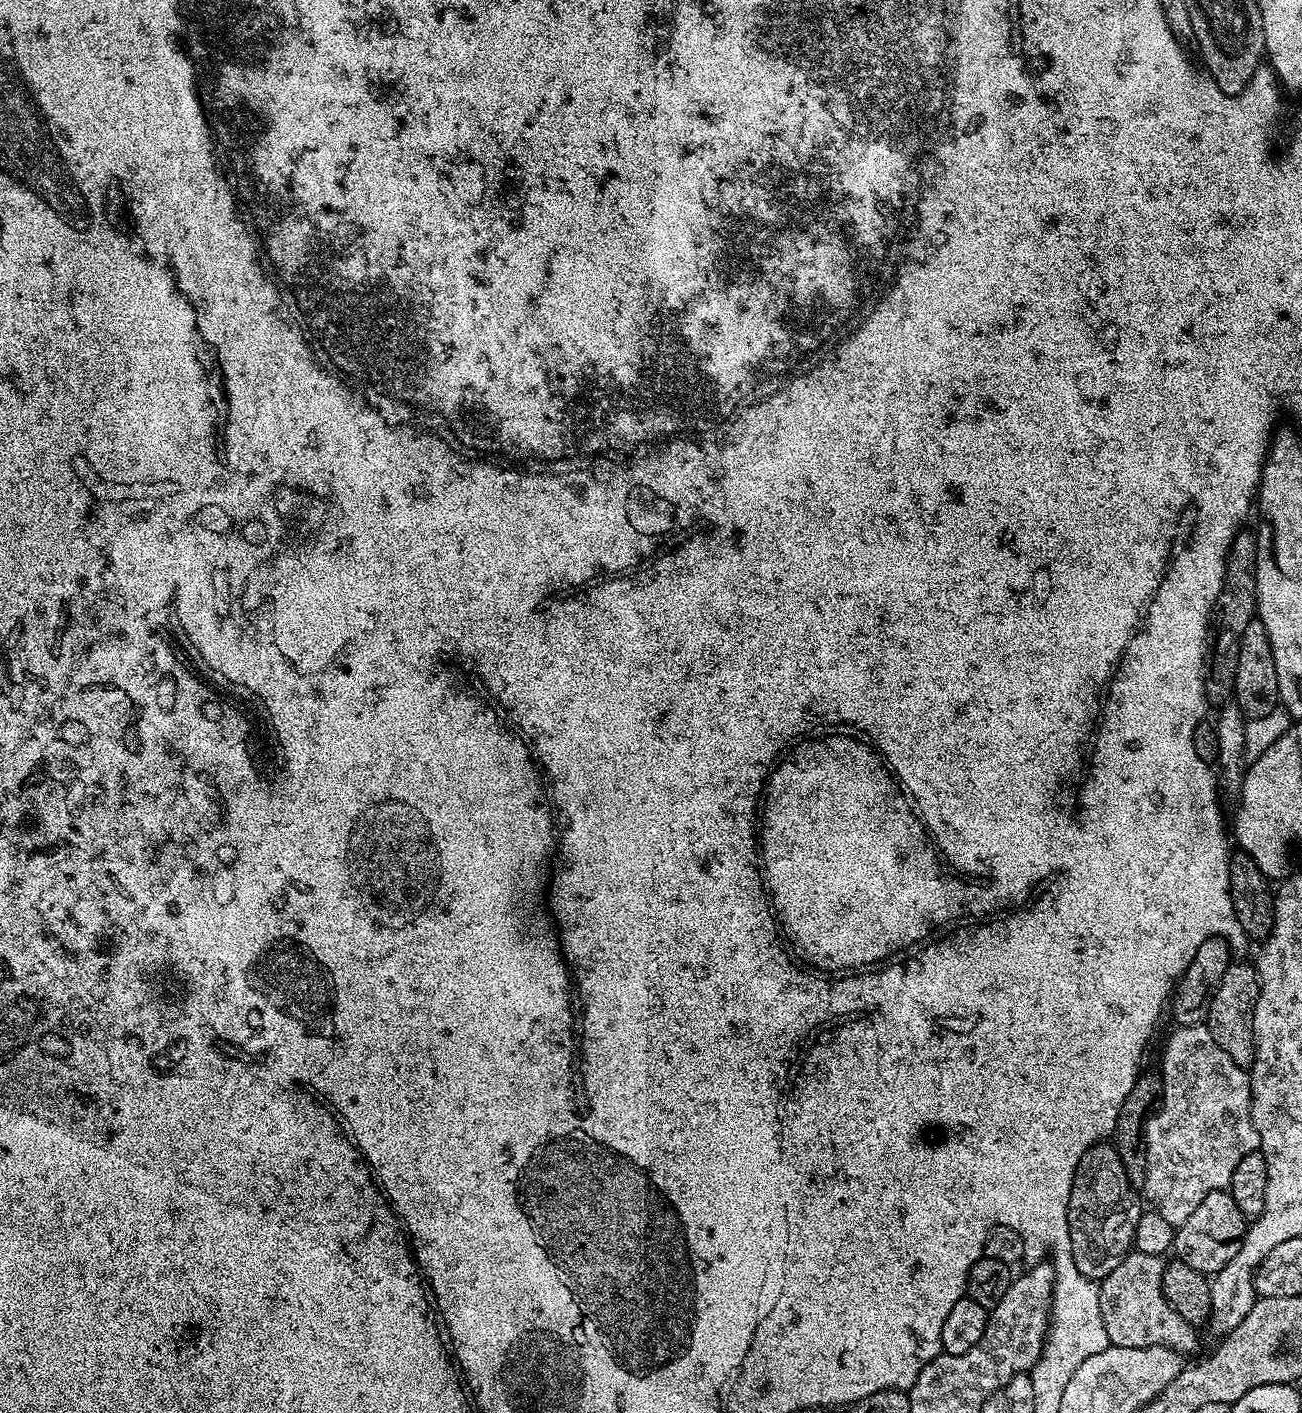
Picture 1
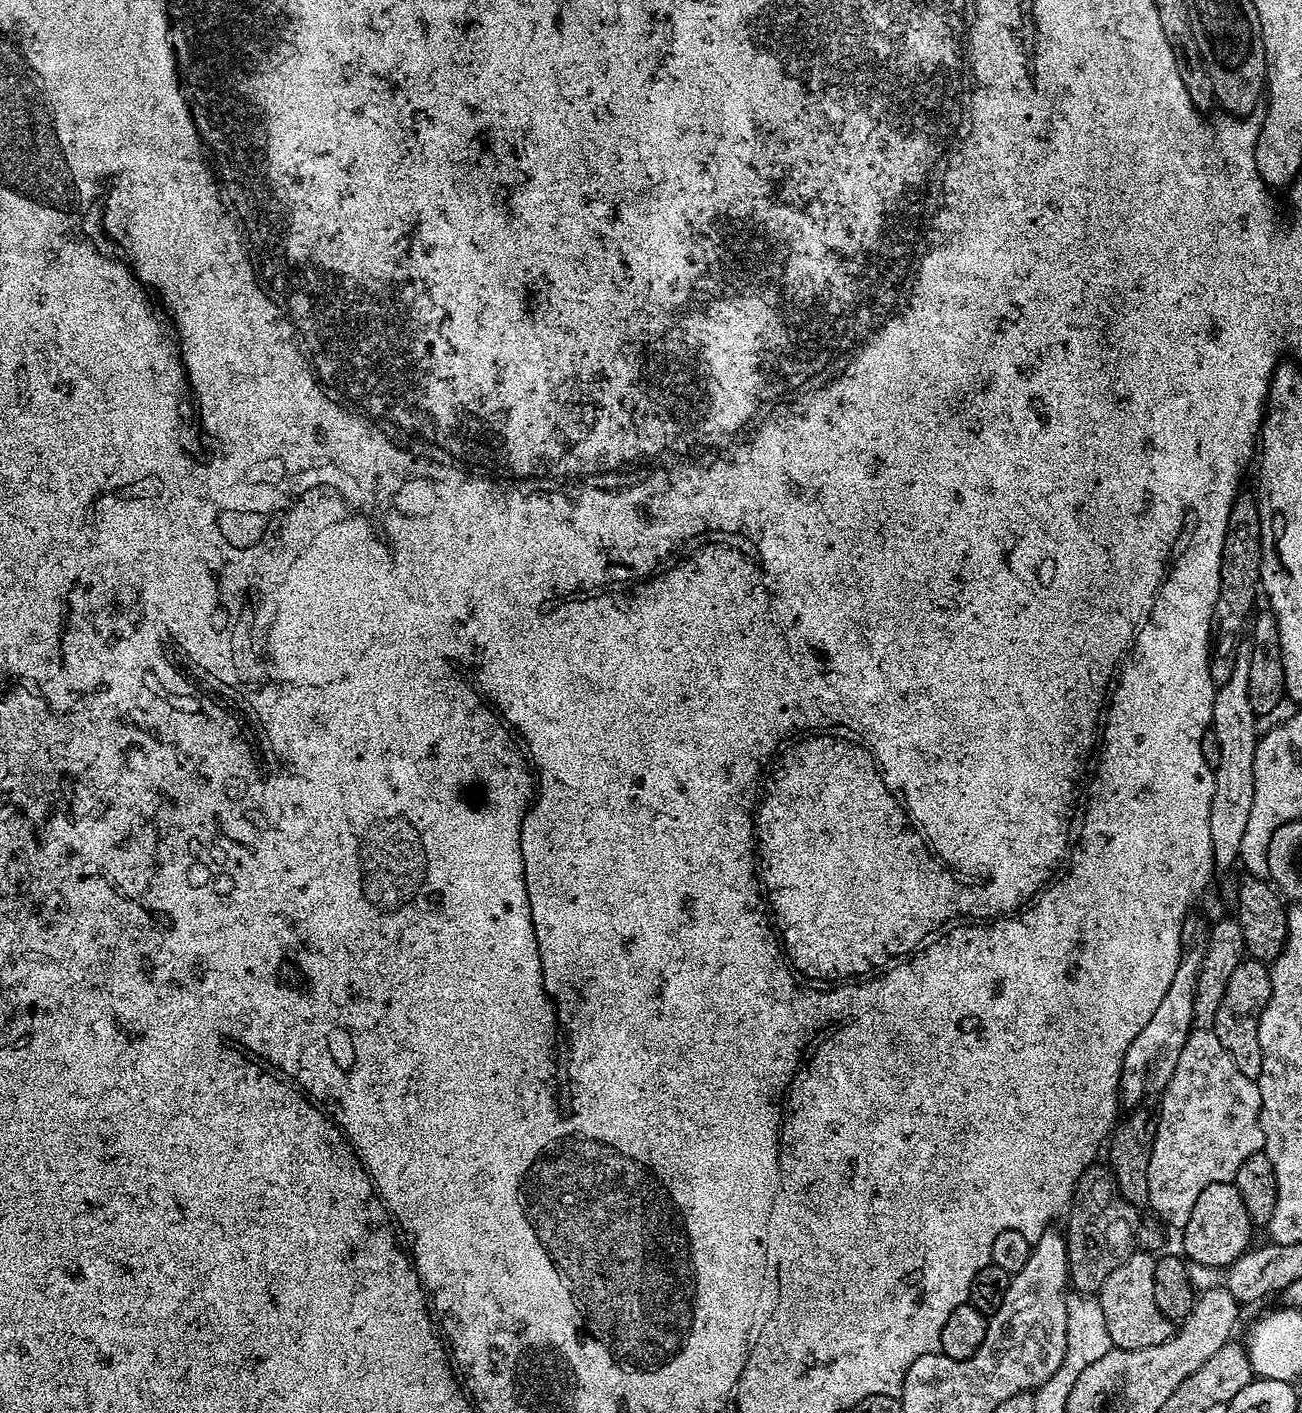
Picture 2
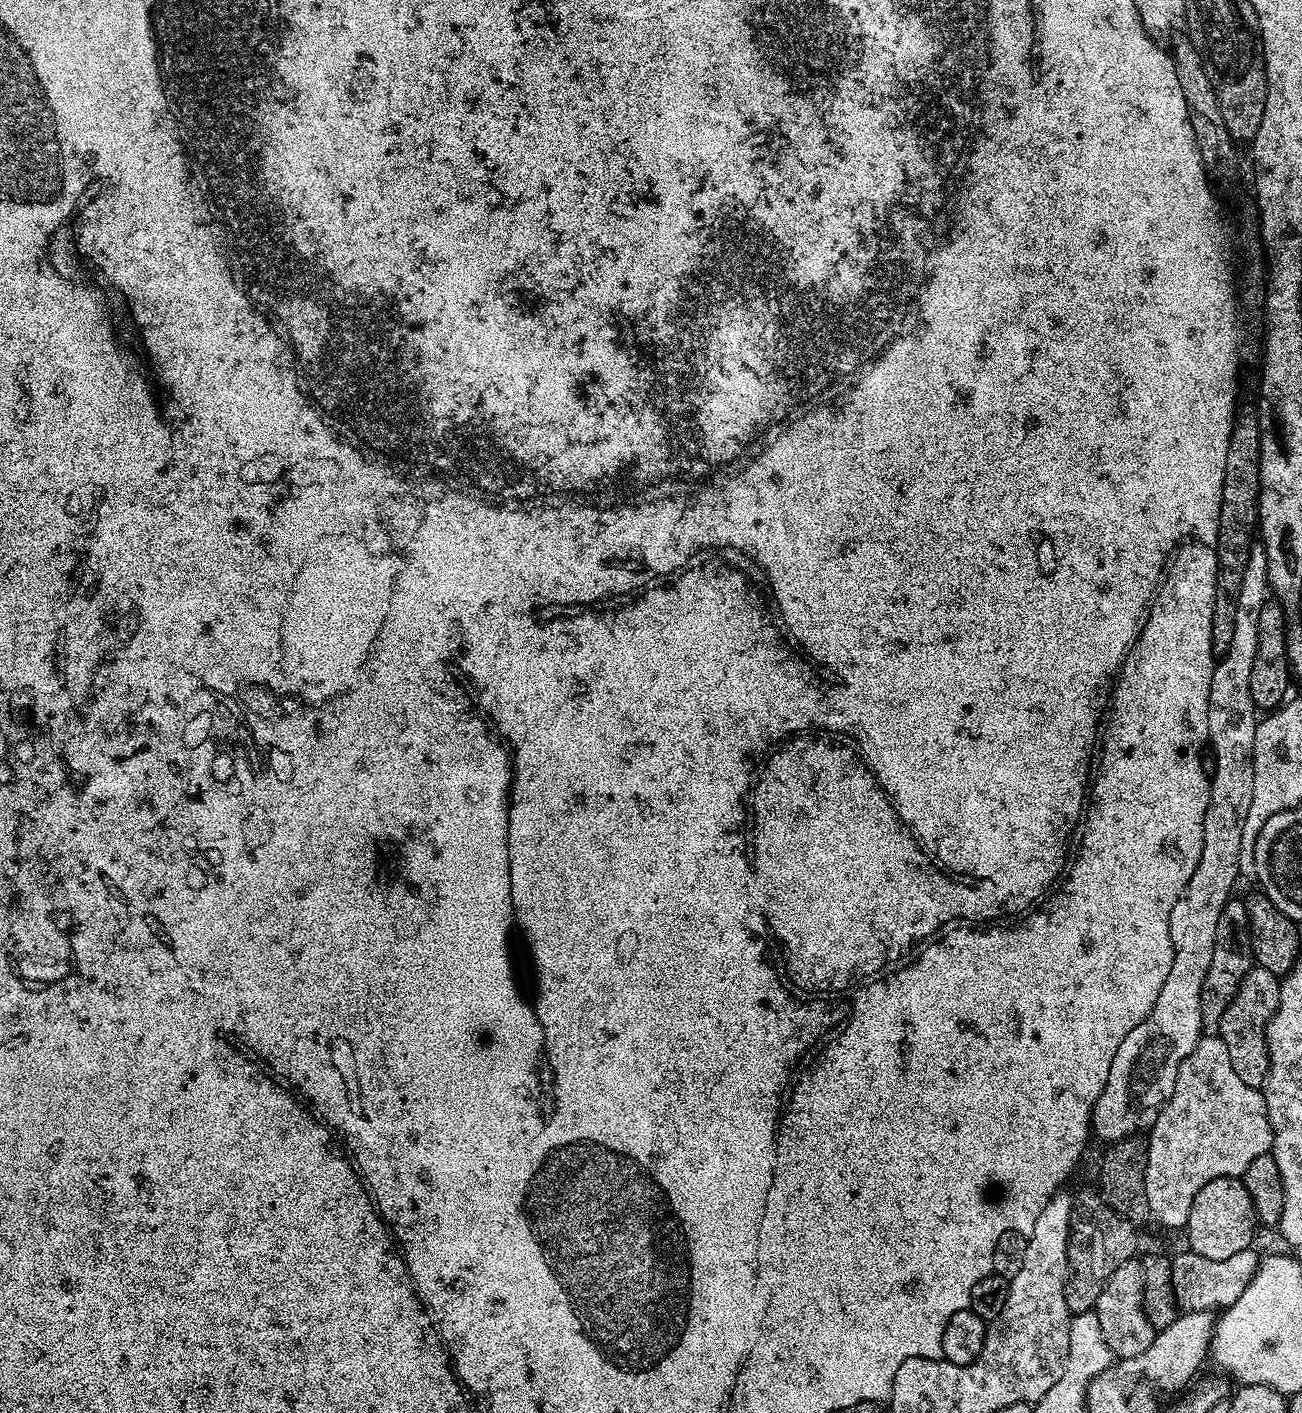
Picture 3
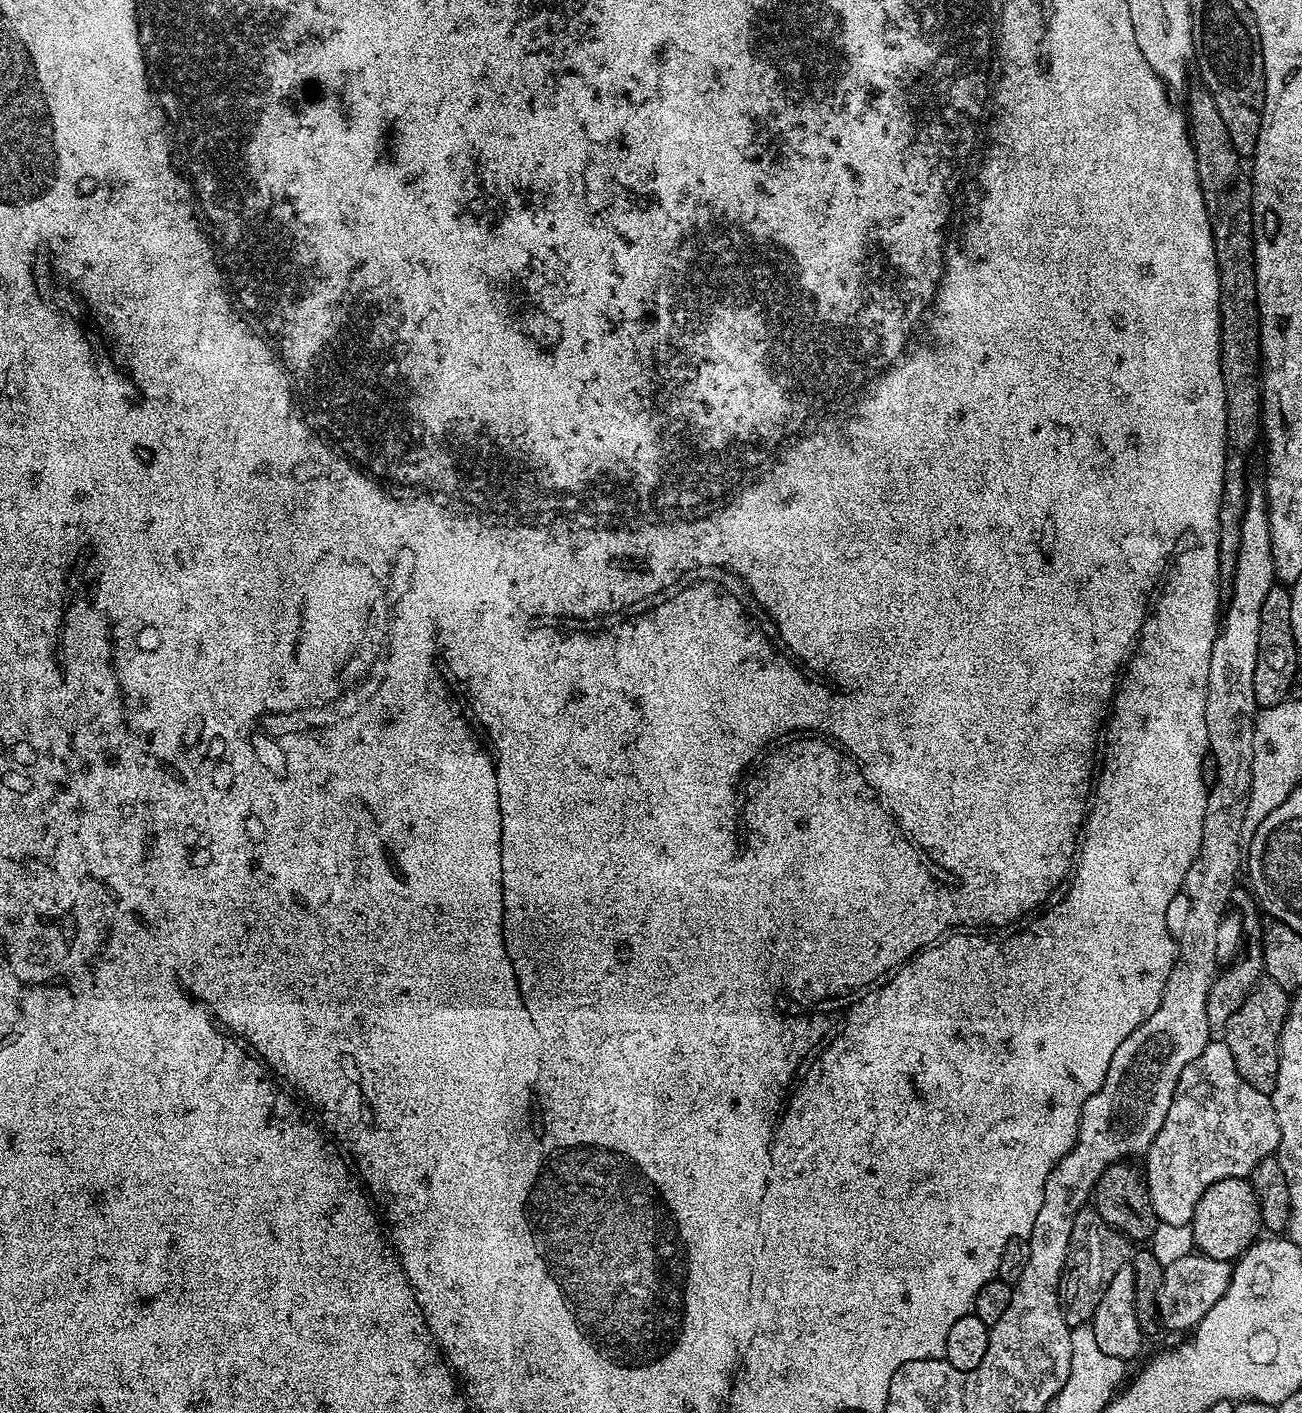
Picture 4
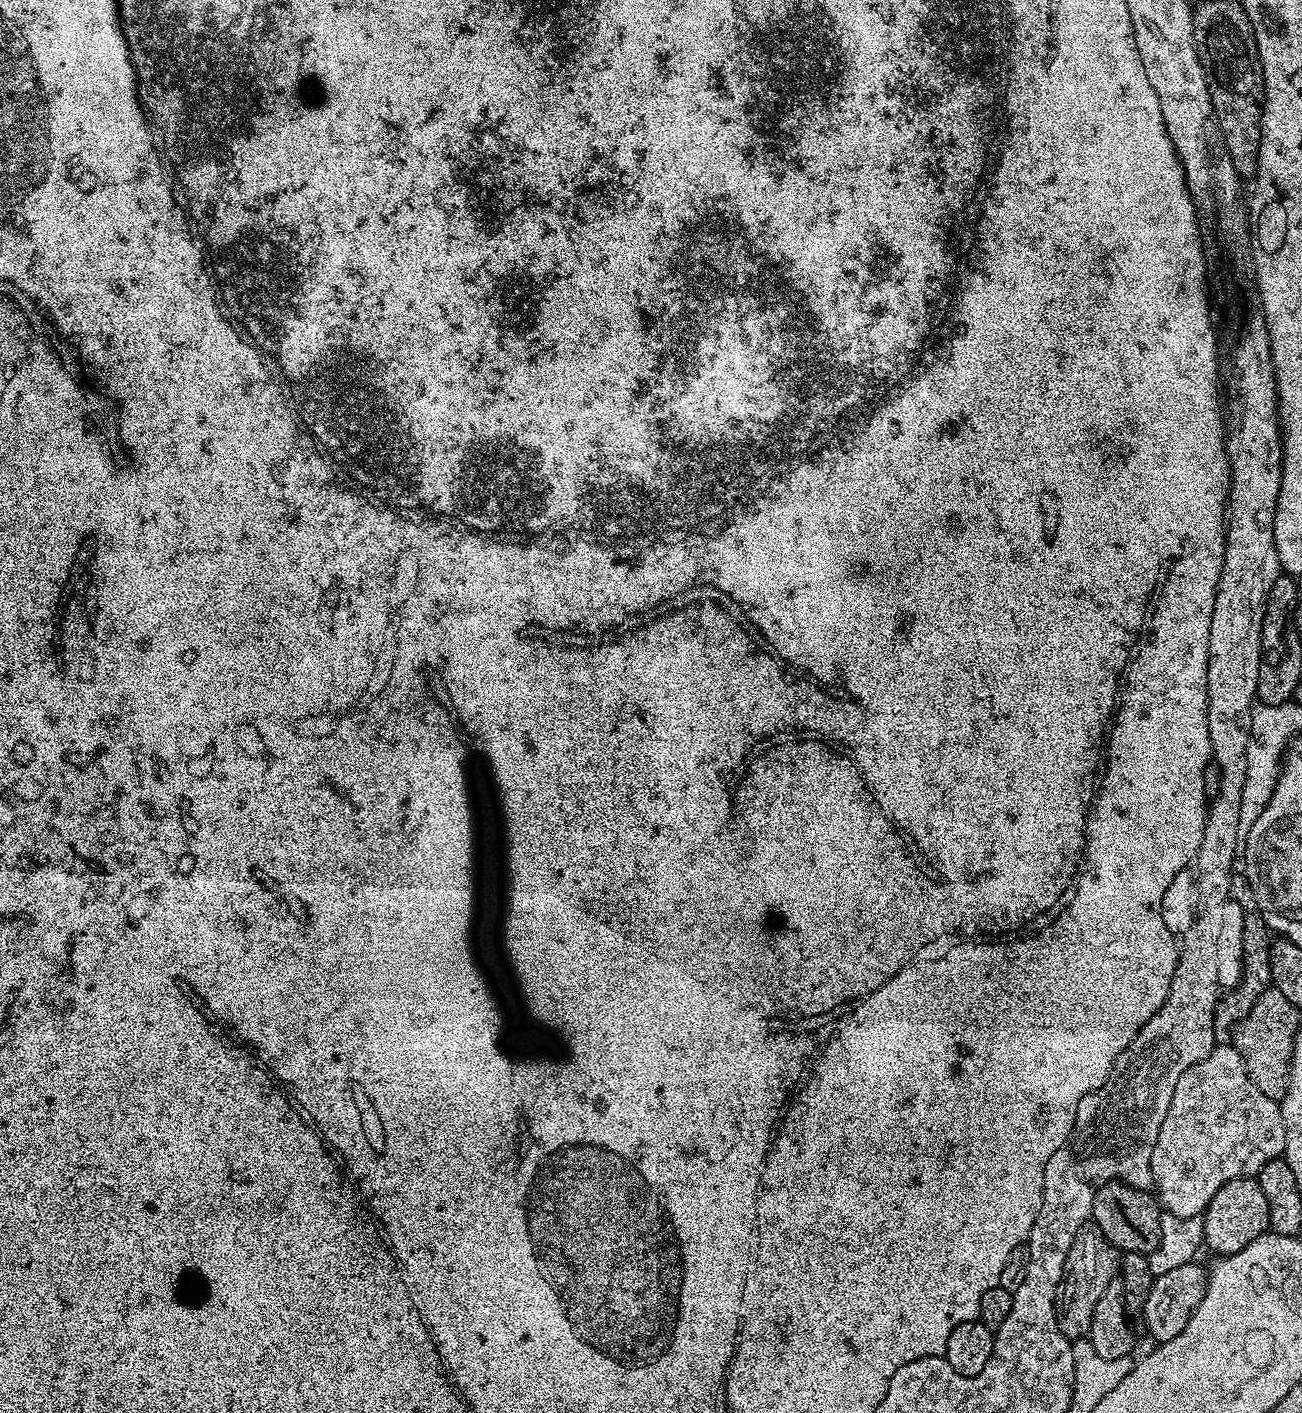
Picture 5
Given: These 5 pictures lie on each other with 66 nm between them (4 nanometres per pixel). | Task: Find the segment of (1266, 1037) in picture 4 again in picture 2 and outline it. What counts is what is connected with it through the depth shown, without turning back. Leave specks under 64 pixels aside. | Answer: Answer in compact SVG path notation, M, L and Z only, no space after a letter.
M1245 958L1238 966L1234 966L1234 974L1230 974L1230 982L1226 982L1226 994L1222 994L1222 1004L1218 1006L1216 1021L1212 1023L1211 1031L1216 1033L1218 1042L1222 1042L1222 1047L1226 1049L1226 1054L1234 1058L1234 1066L1246 1074L1246 1078L1255 1080L1262 1070L1262 1046L1258 1046L1258 1022L1266 1002L1270 998L1270 976L1268 974L1269 965L1262 960Z

